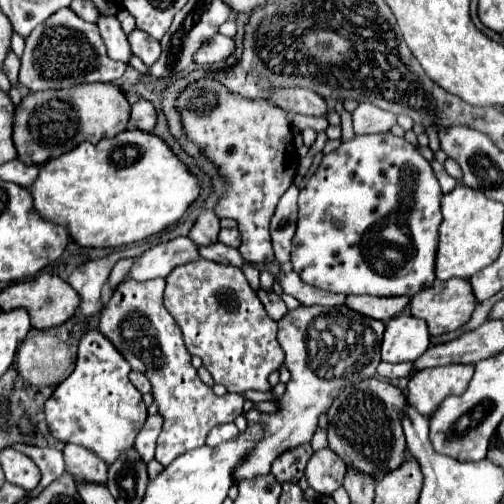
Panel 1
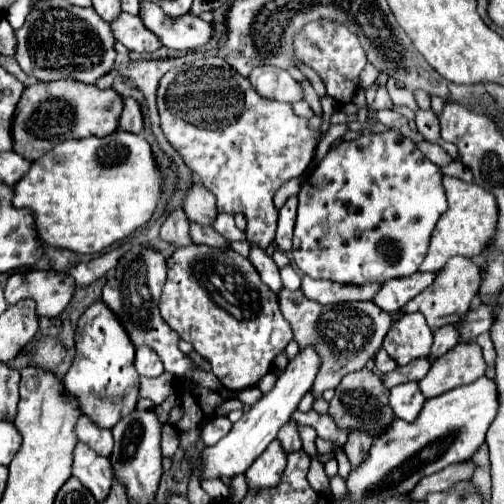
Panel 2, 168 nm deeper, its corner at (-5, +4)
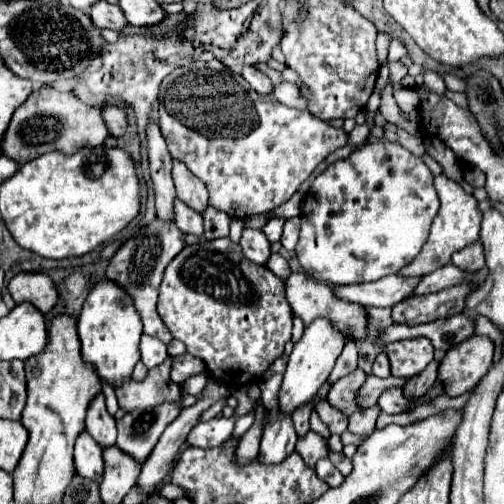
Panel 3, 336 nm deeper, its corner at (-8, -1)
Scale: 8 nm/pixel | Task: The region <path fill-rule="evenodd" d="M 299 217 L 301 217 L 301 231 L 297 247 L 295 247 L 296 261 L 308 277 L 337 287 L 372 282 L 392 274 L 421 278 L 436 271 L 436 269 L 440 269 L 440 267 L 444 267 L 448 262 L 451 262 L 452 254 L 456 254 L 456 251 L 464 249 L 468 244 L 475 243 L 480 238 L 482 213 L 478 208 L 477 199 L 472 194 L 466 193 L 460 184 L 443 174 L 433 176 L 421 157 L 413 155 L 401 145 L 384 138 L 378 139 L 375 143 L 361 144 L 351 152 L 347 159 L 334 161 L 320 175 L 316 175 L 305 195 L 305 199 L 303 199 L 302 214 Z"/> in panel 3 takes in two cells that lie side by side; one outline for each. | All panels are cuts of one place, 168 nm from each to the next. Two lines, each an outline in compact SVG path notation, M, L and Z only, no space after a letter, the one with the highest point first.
M385 138L378 139L375 143L361 144L351 152L347 159L343 158L334 161L320 175L316 175L316 178L312 181L310 189L308 189L305 199L303 199L302 214L299 216L301 217L301 231L297 247L295 247L296 261L308 277L315 281L331 284L333 287L372 282L386 277L386 275L399 274L400 269L412 262L416 255L420 253L424 243L426 243L430 226L432 226L438 208L440 208L440 200L438 200L433 186L433 174L421 157L413 155L401 145L392 143Z
M443 174L433 176L433 186L440 200L440 208L430 226L429 237L416 258L400 269L399 275L420 278L426 276L451 262L452 254L456 254L456 251L464 249L480 238L482 213L478 208L477 199L466 193L456 181Z

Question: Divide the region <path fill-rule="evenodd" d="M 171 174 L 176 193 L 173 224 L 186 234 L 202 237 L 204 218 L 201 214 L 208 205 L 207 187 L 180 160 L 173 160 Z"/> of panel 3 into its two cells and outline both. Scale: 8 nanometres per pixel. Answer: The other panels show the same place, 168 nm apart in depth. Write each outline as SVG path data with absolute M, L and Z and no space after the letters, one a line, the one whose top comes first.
M173 160L171 174L176 198L202 214L205 206L208 205L209 197L203 181L200 181L180 160Z
M175 198L173 203L173 224L186 234L202 237L204 234L204 218L201 213L191 209L182 200Z

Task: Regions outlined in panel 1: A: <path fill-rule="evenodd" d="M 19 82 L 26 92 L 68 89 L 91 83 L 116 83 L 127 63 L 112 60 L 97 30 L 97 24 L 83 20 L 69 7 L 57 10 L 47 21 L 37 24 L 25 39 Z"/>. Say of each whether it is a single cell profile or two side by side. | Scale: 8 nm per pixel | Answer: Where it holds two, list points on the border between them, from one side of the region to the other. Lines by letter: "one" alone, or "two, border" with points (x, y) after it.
A: one

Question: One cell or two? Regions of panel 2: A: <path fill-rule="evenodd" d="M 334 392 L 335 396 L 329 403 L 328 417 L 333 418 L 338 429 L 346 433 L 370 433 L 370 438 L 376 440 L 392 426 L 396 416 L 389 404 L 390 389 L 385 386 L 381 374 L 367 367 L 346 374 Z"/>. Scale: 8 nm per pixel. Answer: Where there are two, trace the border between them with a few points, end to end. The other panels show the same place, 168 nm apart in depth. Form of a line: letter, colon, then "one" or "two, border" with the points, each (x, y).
A: one

